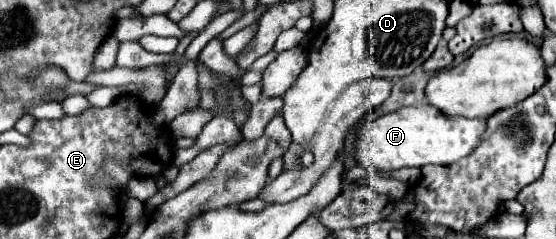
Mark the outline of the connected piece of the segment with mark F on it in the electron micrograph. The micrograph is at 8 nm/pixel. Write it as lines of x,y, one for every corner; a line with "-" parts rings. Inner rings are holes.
422,103
402,107
394,113
386,113
360,127
356,139
356,161
368,171
392,171
402,167
422,167
428,163
448,165
464,155
470,155
478,145
478,137
486,129
486,119
448,117
436,107

